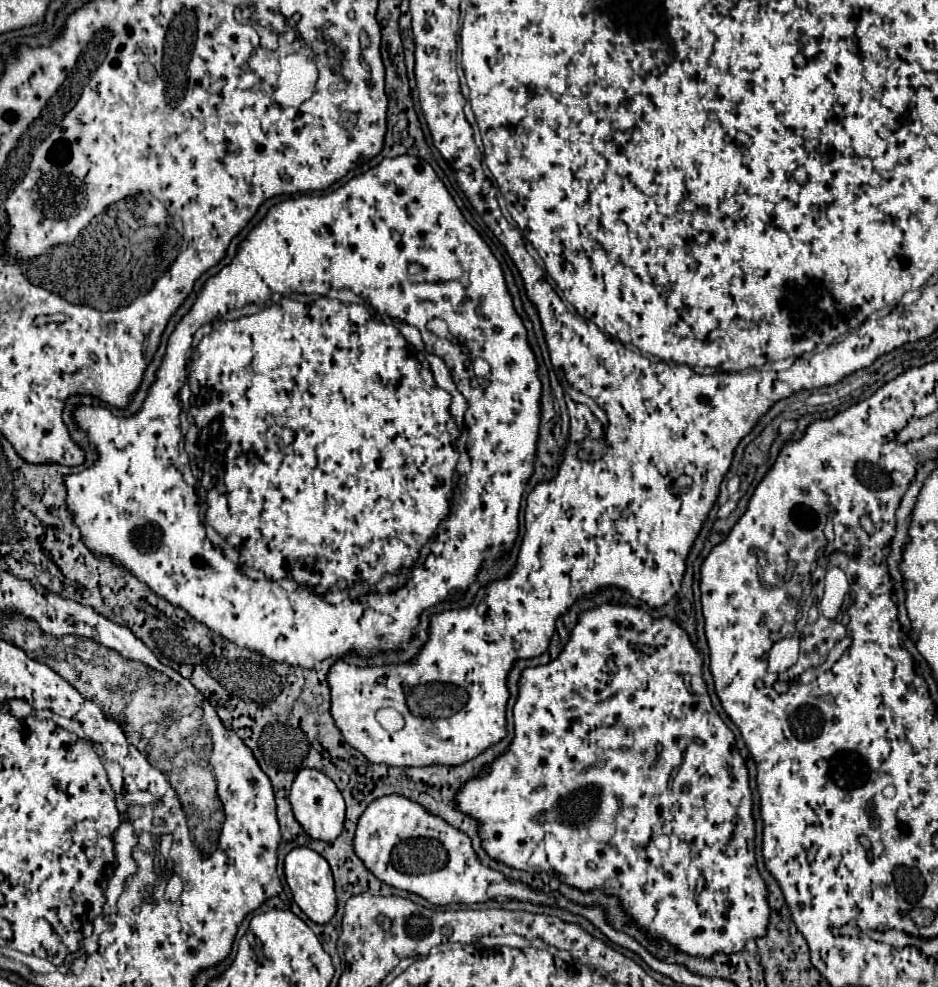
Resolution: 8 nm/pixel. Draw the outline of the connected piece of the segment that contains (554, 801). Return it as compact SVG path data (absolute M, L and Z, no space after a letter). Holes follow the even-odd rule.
M605 602L593 610L585 610L575 628L571 630L571 636L559 656L551 660L545 666L533 666L525 668L519 678L519 694L517 702L513 706L513 720L515 720L515 736L509 744L509 748L499 754L491 764L487 764L485 772L473 780L467 780L461 784L461 788L455 794L455 808L463 814L477 820L477 832L481 838L483 850L497 862L507 864L515 870L527 870L527 860L535 846L539 842L545 844L547 862L553 868L555 876L583 894L601 890L607 896L619 898L619 906L623 908L625 916L629 918L629 926L637 926L647 934L647 938L655 944L669 942L677 952L689 954L689 956L703 956L713 958L715 954L737 954L745 950L745 944L749 940L763 938L767 934L771 908L767 902L769 890L765 880L761 878L755 862L755 822L751 814L751 790L749 790L749 774L743 758L735 750L735 738L733 732L723 724L715 708L711 706L707 686L701 678L701 666L703 660L699 652L695 650L689 634L671 618L663 616L659 620L653 620L643 608L621 604L621 602ZM537 786L545 786L545 790L531 792ZM597 794L613 794L619 800L619 808L615 814L617 832L607 844L595 842L587 834L589 820L597 812ZM667 834L671 844L669 850L659 852L655 844L655 838Z

